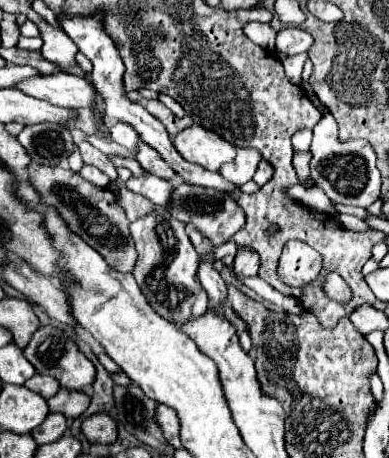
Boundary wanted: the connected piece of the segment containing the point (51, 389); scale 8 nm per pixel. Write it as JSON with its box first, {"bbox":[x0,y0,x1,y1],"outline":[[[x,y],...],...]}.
{"bbox":[25,373,59,399],"outline":[[[35,373],[35,375],[25,383],[25,387],[31,389],[31,391],[35,391],[35,393],[39,393],[39,395],[45,397],[45,399],[49,399],[49,397],[53,397],[53,395],[59,391],[59,381],[53,379],[53,377],[49,377],[49,375],[39,375],[39,373]]]}

